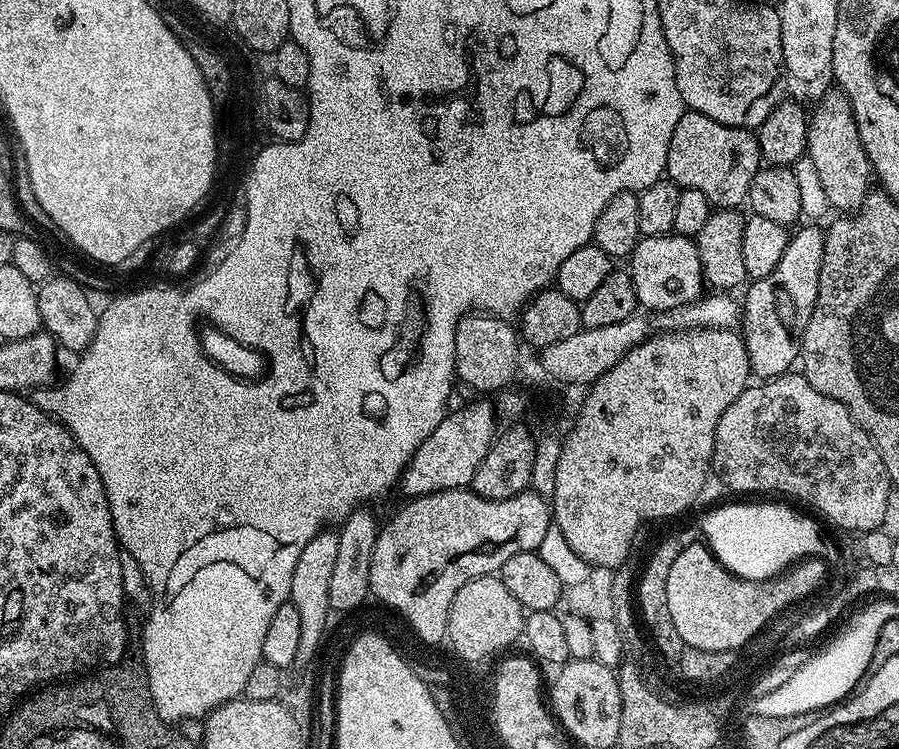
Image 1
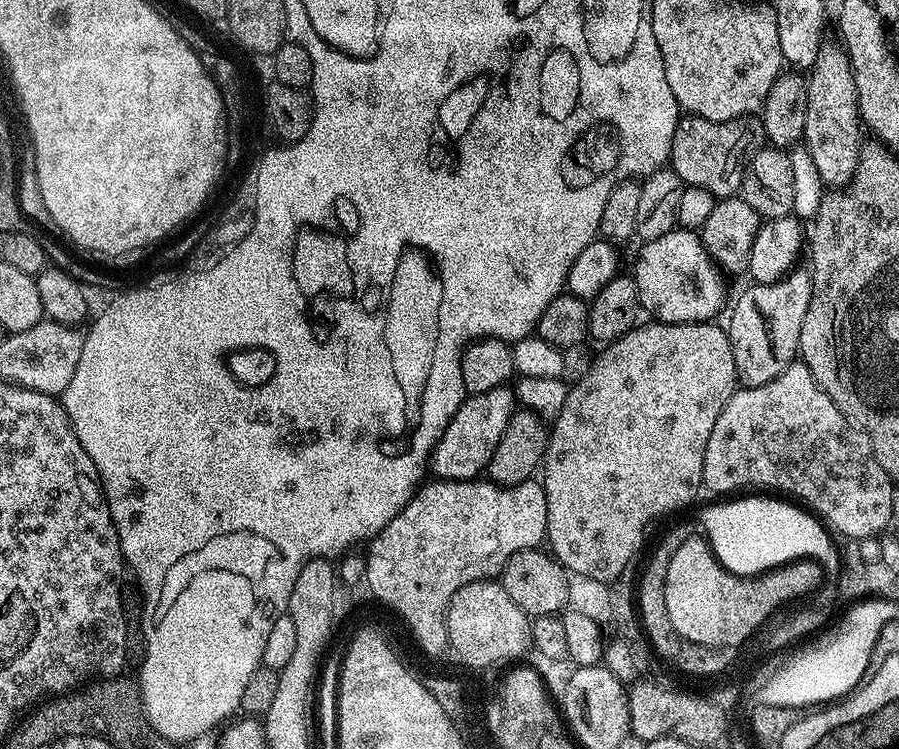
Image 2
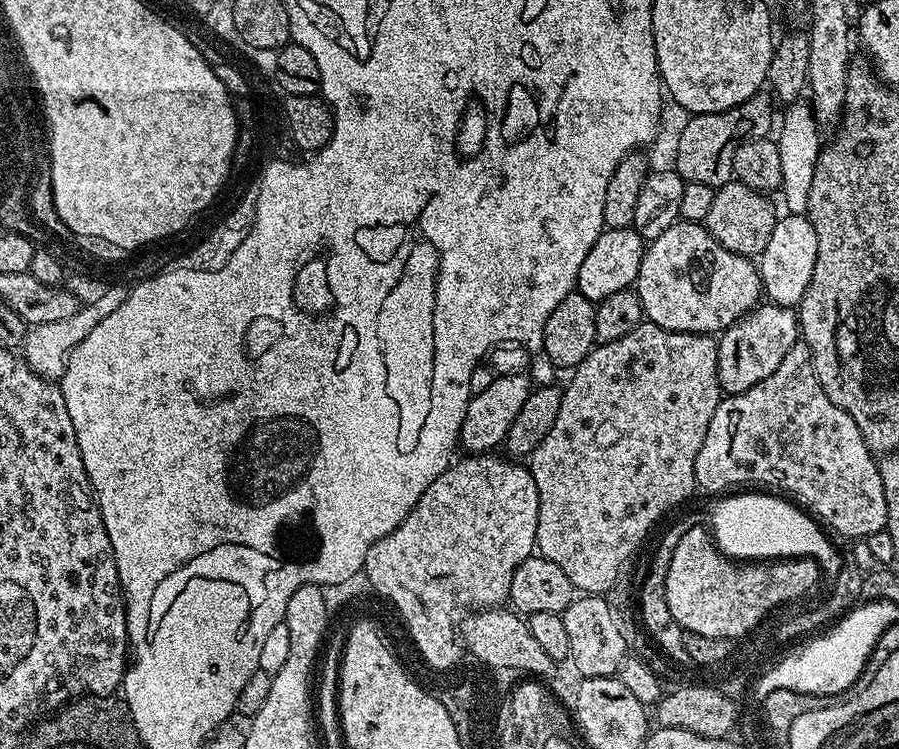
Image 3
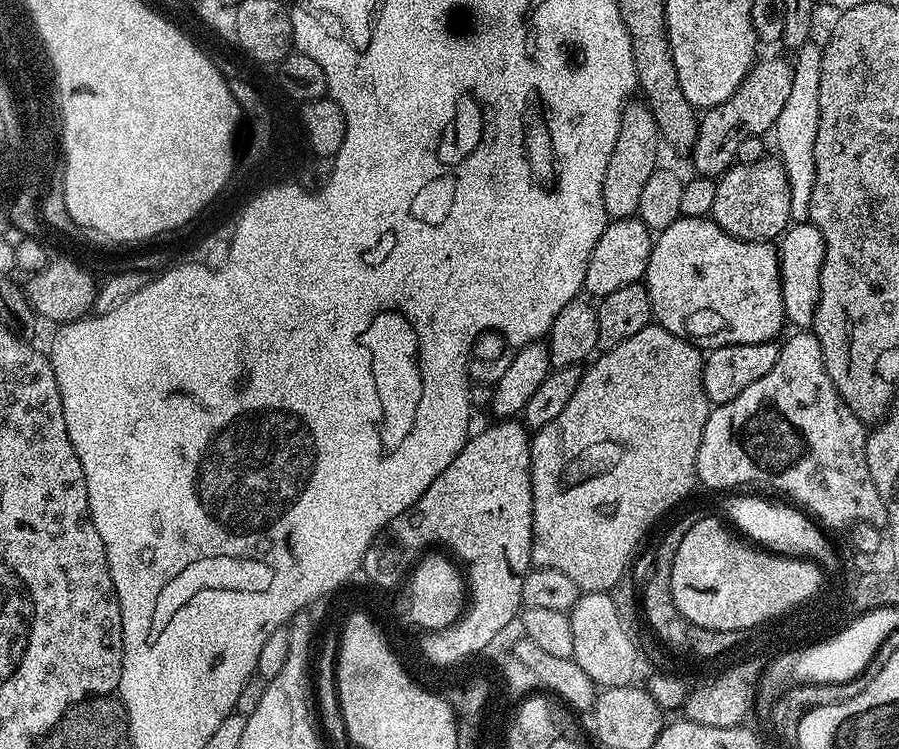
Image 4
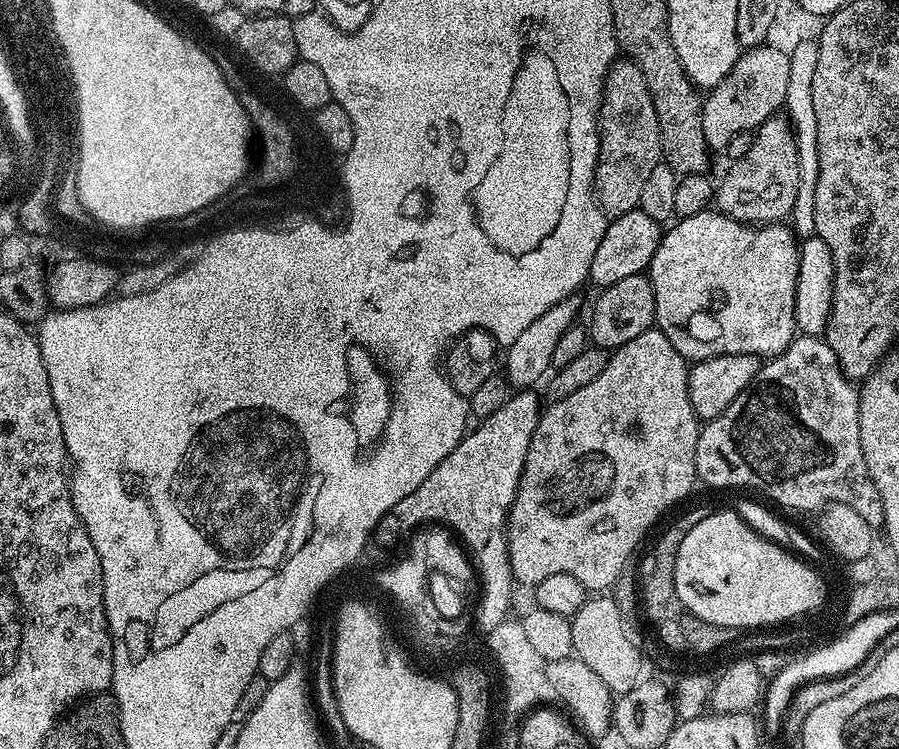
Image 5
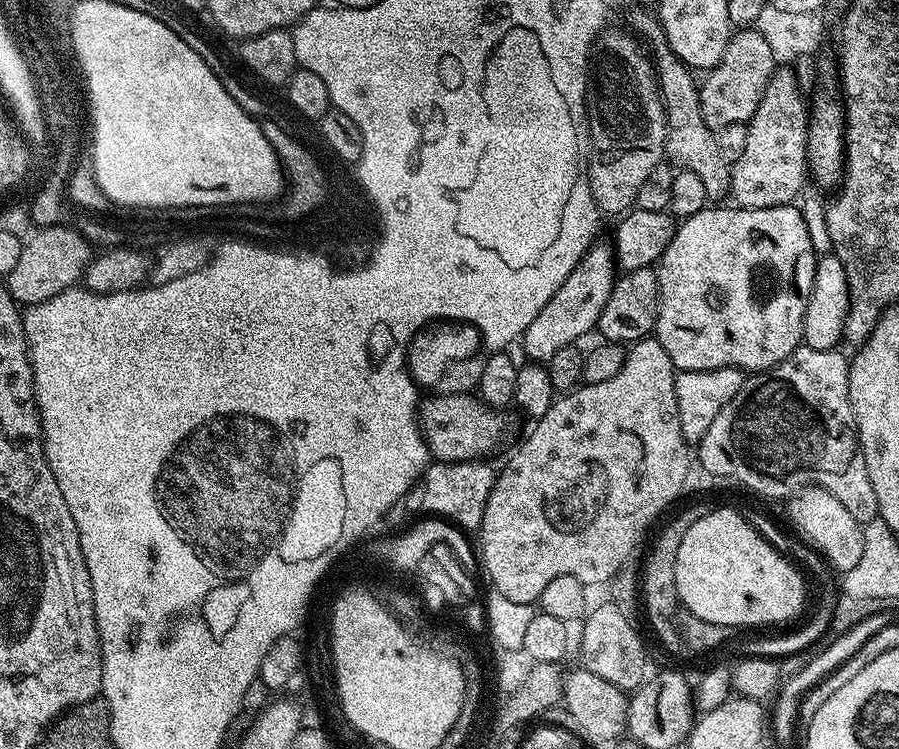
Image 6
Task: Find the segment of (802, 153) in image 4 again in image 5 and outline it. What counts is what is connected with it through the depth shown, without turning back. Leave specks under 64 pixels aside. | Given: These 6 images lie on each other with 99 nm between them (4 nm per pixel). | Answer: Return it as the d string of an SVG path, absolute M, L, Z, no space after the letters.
M816 40L797 42L790 58L790 82L786 85L784 108L788 123L792 125L792 135L796 138L798 150L798 198L790 217L790 227L797 237L815 236L814 226L814 186L818 186L818 122L814 119L814 69L818 66L818 43Z

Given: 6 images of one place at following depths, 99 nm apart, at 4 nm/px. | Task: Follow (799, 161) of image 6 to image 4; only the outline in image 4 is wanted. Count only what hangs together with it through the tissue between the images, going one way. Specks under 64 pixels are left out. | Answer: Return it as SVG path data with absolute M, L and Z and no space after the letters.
M761 158L742 164L733 163L727 172L716 180L714 206L711 219L726 234L739 240L763 240L772 242L789 227L792 220L790 210L790 182L779 159Z

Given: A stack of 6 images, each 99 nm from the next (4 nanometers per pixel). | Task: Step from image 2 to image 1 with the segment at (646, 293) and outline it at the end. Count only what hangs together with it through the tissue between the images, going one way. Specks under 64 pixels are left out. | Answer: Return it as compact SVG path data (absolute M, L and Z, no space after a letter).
M675 234L645 236L637 240L630 263L636 303L641 309L649 308L649 313L665 312L692 304L705 291L704 271L698 258L695 239Z

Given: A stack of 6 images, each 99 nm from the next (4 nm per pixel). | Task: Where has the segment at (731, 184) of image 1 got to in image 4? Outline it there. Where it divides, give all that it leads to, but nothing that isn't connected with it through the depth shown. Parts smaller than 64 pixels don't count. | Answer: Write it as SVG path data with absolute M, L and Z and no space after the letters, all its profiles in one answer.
M757 59L736 93L726 98L726 102L707 109L699 117L700 129L690 149L695 171L702 176L719 177L736 160L738 142L751 136L771 133L776 127L778 114L782 114L782 106L786 106L786 97L790 94L793 82L794 74L789 61Z

